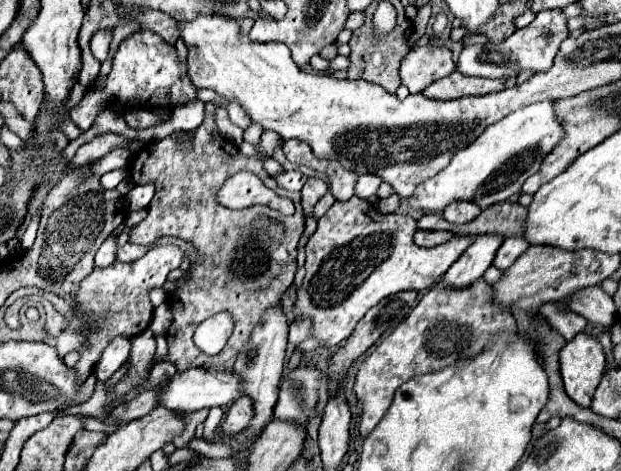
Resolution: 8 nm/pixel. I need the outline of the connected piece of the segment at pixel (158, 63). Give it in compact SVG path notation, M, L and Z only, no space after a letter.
M146 29L126 37L120 43L118 53L114 55L112 71L106 75L104 85L92 85L82 101L70 111L70 119L80 129L88 129L96 121L98 113L106 109L116 109L118 113L128 113L134 109L174 109L196 101L196 91L198 87L194 87L188 77L188 63L180 63L176 47Z

